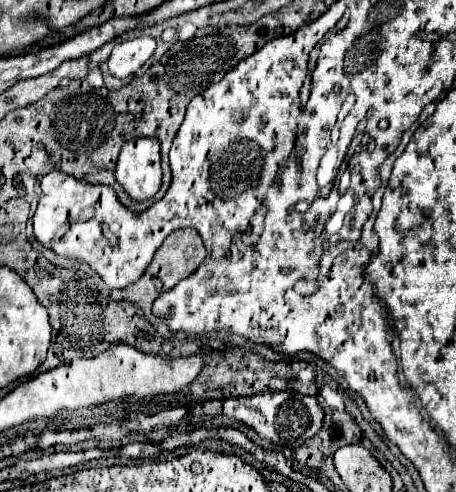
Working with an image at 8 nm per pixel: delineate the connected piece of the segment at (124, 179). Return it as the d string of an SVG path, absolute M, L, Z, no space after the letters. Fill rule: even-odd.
M133 138L123 144L115 176L125 192L143 202L161 188L161 150L157 138Z

